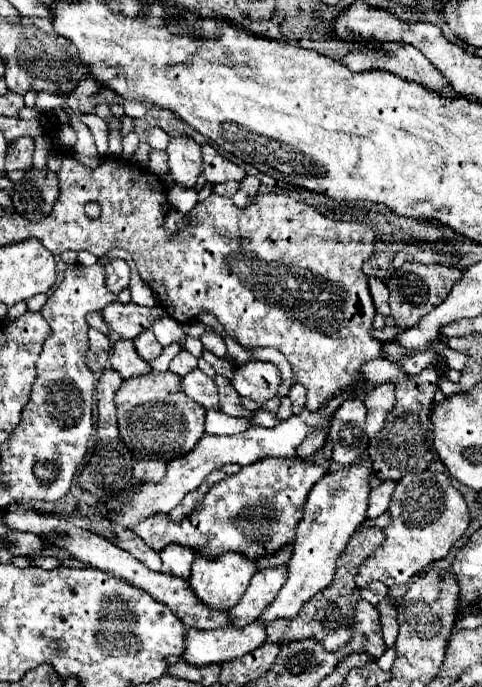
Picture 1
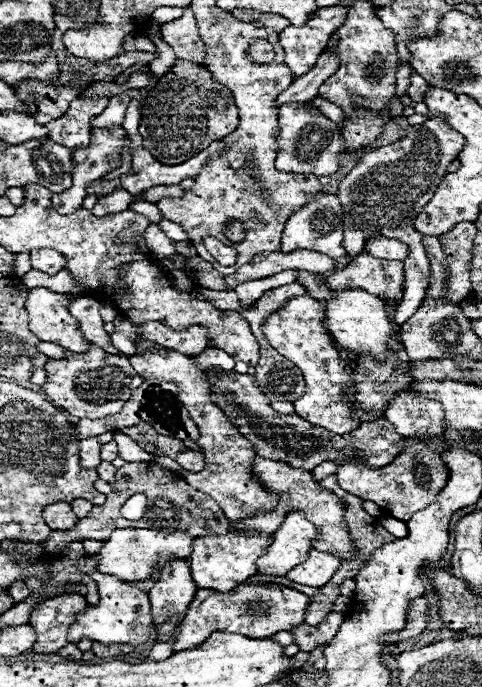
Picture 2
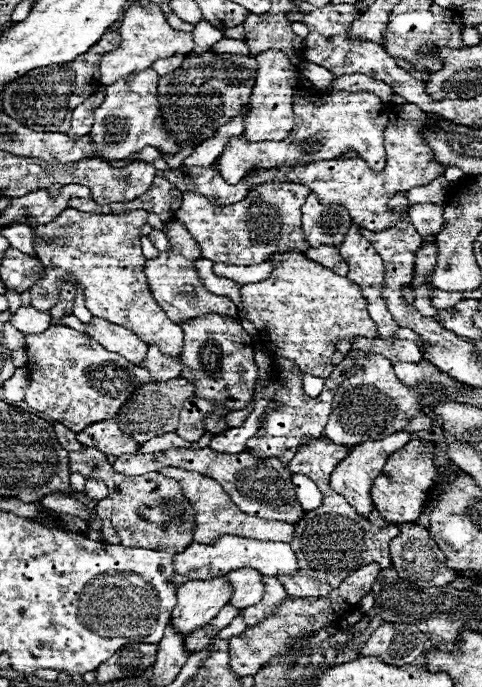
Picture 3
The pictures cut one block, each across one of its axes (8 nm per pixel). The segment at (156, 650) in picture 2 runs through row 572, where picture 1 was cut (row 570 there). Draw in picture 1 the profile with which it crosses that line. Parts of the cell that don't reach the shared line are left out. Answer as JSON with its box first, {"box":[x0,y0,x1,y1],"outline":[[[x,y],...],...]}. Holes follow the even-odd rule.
{"box":[160,544,194,580],"outline":[[[170,544],[160,552],[160,560],[162,560],[162,570],[164,574],[172,574],[172,576],[180,576],[184,580],[190,578],[190,566],[194,560],[194,550],[178,546],[178,544]]]}

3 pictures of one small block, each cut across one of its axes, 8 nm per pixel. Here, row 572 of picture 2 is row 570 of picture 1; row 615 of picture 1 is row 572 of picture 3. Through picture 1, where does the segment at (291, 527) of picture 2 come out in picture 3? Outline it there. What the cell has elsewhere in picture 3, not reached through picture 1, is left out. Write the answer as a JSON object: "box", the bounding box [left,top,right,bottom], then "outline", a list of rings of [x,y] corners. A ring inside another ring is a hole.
{"box":[226,568,264,608],"outline":[[[254,568],[232,570],[232,574],[226,574],[226,578],[234,586],[234,596],[230,602],[232,606],[248,608],[262,600],[264,584],[262,584],[262,574],[258,570],[254,570]]]}

